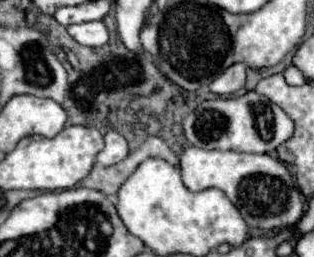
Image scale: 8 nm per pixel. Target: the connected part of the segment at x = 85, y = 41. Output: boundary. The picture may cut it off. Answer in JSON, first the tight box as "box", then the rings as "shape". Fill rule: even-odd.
{"box":[68,21,108,47],"shape":[[[86,21],[68,27],[68,33],[86,47],[100,47],[108,43],[108,29],[102,21]]]}

